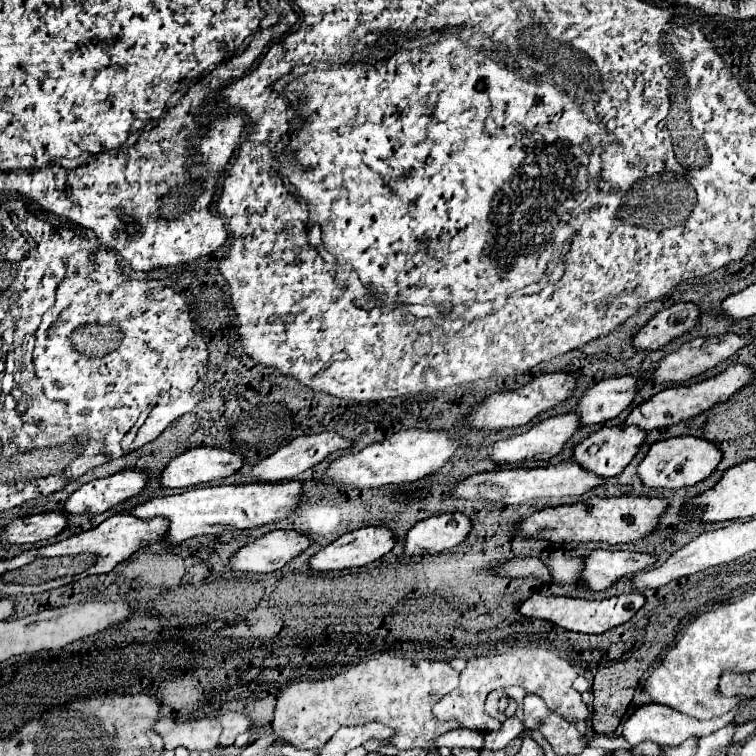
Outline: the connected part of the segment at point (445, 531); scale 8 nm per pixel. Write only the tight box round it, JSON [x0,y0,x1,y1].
[403,514,471,554]

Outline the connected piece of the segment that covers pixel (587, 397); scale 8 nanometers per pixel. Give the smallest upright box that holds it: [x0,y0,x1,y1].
[575,376,637,424]

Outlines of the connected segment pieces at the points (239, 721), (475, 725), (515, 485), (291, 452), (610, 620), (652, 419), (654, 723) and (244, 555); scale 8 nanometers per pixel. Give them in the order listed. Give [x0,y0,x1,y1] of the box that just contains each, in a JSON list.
[[217,712,251,746],[433,646,591,734],[449,462,603,504],[235,432,351,482],[517,592,645,634],[619,364,753,432],[623,704,733,746],[231,530,309,574]]

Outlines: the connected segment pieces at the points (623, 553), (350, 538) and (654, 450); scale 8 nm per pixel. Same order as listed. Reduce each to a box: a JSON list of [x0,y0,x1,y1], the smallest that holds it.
[[581,550,655,590],[309,526,393,572],[637,436,721,488]]

